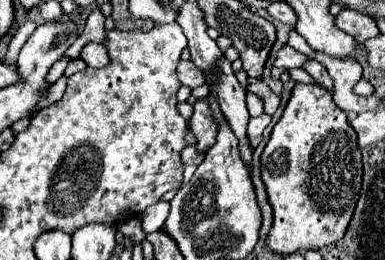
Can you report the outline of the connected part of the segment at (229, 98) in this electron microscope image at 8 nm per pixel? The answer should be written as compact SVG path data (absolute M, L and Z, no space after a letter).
M221 59L219 67L223 71L223 79L221 79L219 85L213 87L213 91L217 91L221 111L227 117L229 125L233 127L233 131L235 131L235 135L239 139L241 159L251 169L253 147L249 145L249 137L247 137L247 131L245 131L245 127L249 123L249 111L247 111L247 105L245 105L245 89L235 79L235 73L233 73L231 63L227 59Z

